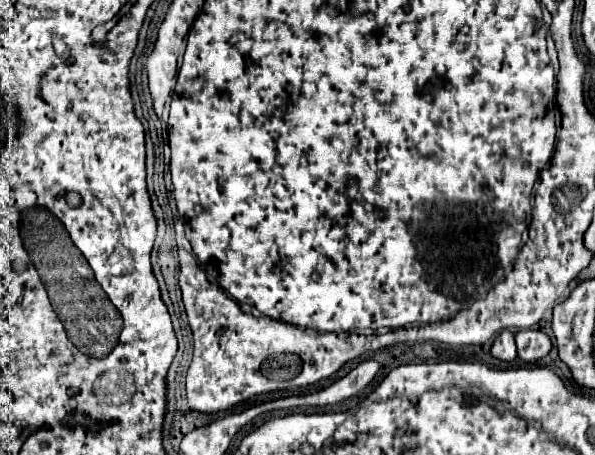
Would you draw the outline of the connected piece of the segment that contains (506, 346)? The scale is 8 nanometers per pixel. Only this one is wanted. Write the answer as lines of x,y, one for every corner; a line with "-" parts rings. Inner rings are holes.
501,331
491,347
491,355
501,361
513,361
515,355
515,337
511,331

